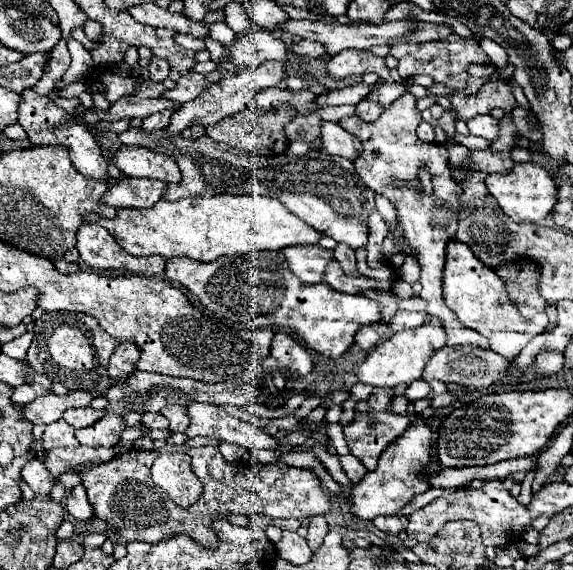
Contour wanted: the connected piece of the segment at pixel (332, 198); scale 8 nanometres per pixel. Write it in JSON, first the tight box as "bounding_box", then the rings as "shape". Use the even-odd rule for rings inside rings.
{"bounding_box":[119,128,375,250],"shape":[[[129,128],[119,134],[121,144],[145,146],[153,152],[171,152],[171,156],[181,166],[181,182],[169,184],[163,200],[179,200],[185,196],[205,196],[205,194],[261,194],[277,198],[295,216],[325,232],[337,242],[347,244],[353,250],[367,246],[369,234],[369,212],[375,208],[375,194],[357,178],[351,160],[341,156],[325,154],[325,150],[309,150],[303,156],[283,154],[283,156],[255,156],[235,150],[225,144],[213,142],[209,136],[201,136],[189,142],[181,136],[169,138],[165,130],[141,134],[139,128]],[[201,168],[213,168],[213,184]]]}

